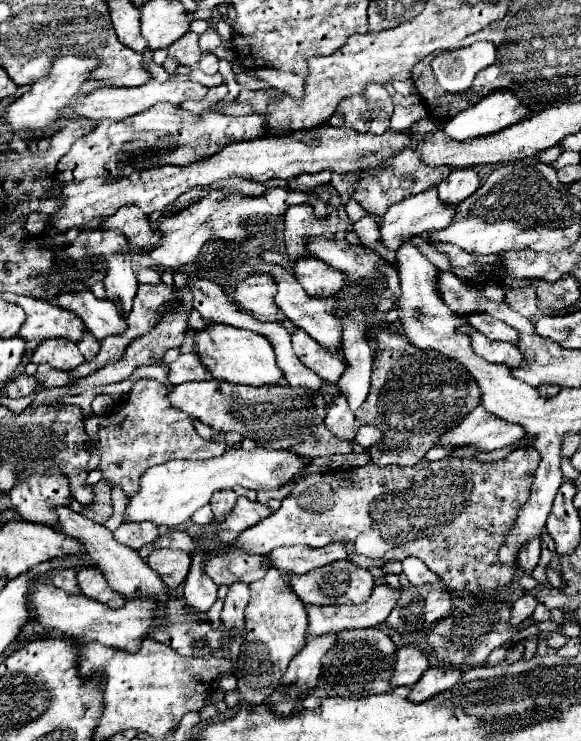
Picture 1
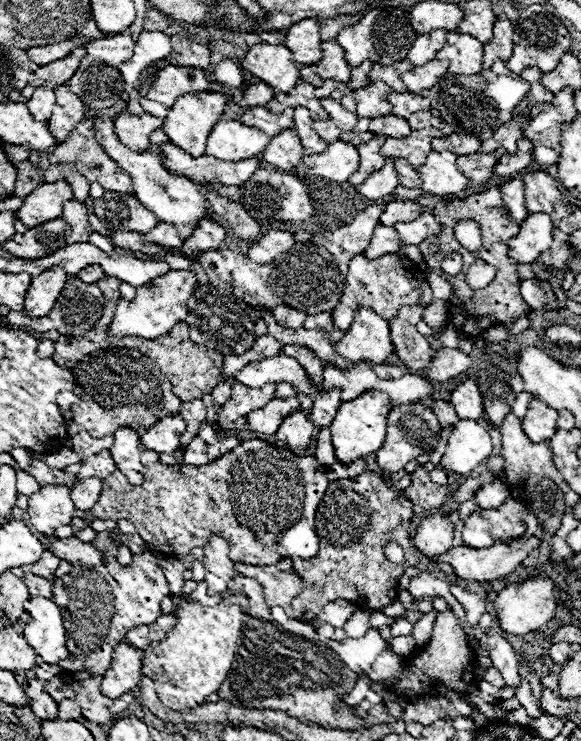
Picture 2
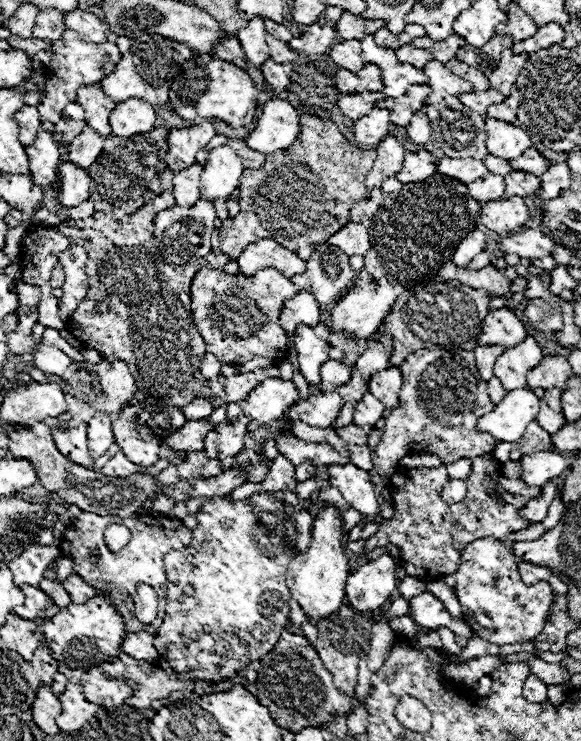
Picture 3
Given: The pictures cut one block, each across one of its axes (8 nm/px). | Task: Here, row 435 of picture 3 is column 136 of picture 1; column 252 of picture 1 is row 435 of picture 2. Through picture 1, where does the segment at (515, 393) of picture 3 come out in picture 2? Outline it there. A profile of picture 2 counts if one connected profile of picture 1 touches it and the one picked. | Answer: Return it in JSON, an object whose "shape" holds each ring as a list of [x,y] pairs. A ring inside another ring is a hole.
{"shape":[[[458,420],[452,428],[440,466],[458,476],[470,476],[470,472],[492,452],[492,440],[486,428],[472,420]]]}

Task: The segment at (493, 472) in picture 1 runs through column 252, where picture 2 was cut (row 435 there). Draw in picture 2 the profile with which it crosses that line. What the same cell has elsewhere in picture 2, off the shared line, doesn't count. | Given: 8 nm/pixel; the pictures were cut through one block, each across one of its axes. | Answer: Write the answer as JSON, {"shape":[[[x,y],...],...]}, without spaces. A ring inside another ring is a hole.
{"shape":[[[532,398],[528,404],[528,412],[522,420],[522,430],[530,442],[550,440],[552,434],[556,432],[556,420],[558,420],[558,412],[554,408]]]}

